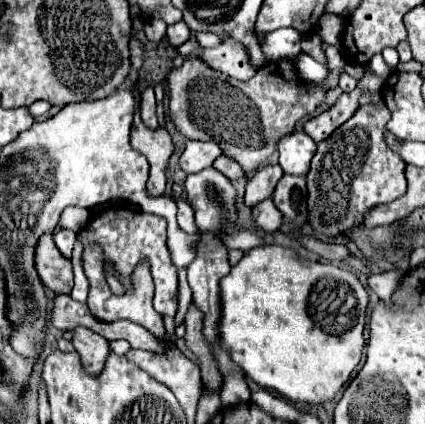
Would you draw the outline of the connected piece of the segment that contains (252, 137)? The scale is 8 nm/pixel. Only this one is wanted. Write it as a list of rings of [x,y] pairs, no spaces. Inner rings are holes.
[[[189,57],[169,73],[169,111],[175,127],[197,141],[215,141],[227,157],[233,157],[243,171],[253,171],[277,149],[281,137],[293,133],[295,123],[313,113],[325,91],[303,89],[289,59],[267,63],[251,81],[237,81],[209,69],[199,57]]]

